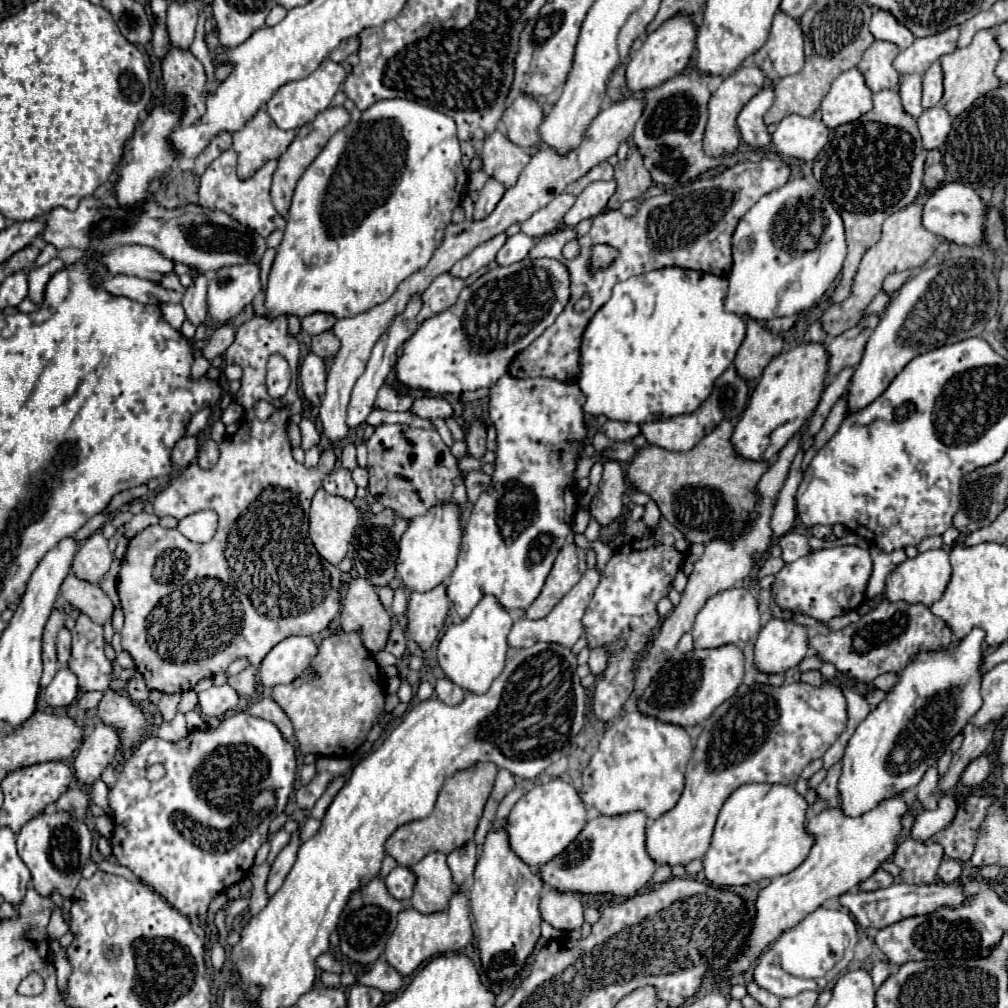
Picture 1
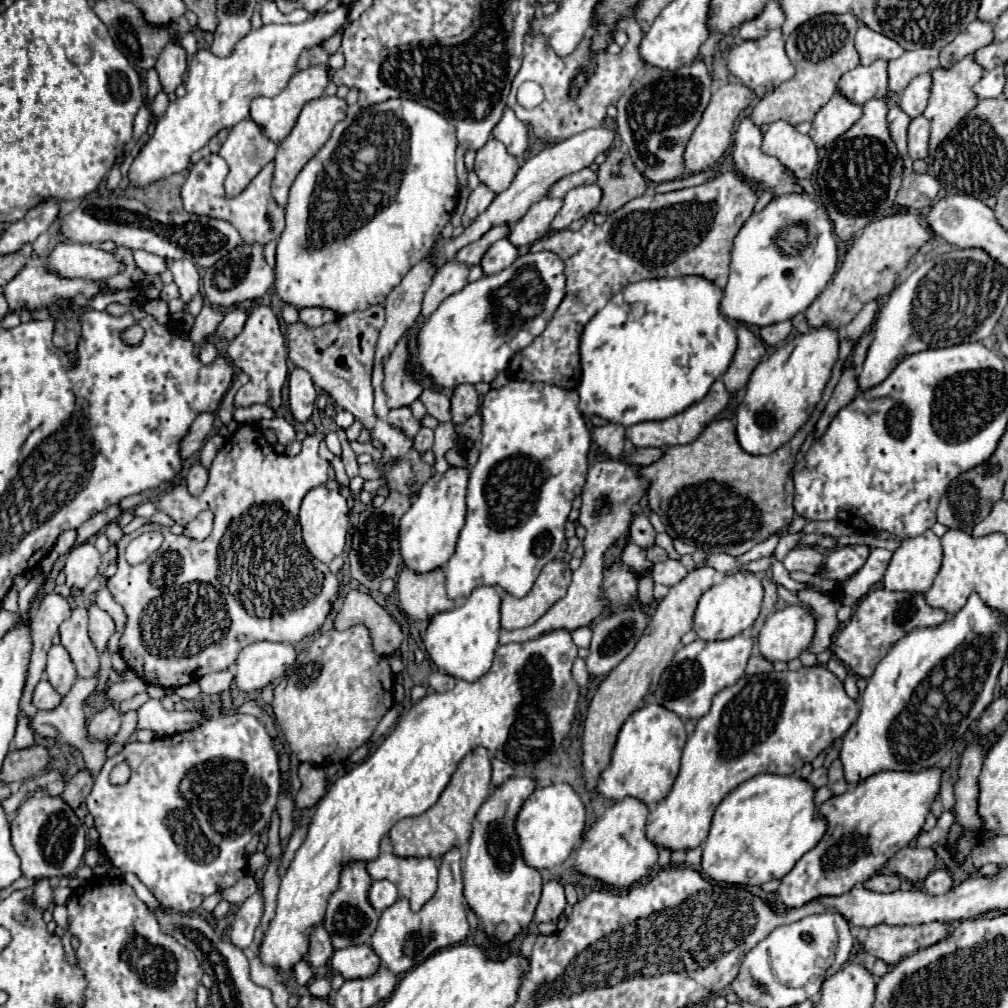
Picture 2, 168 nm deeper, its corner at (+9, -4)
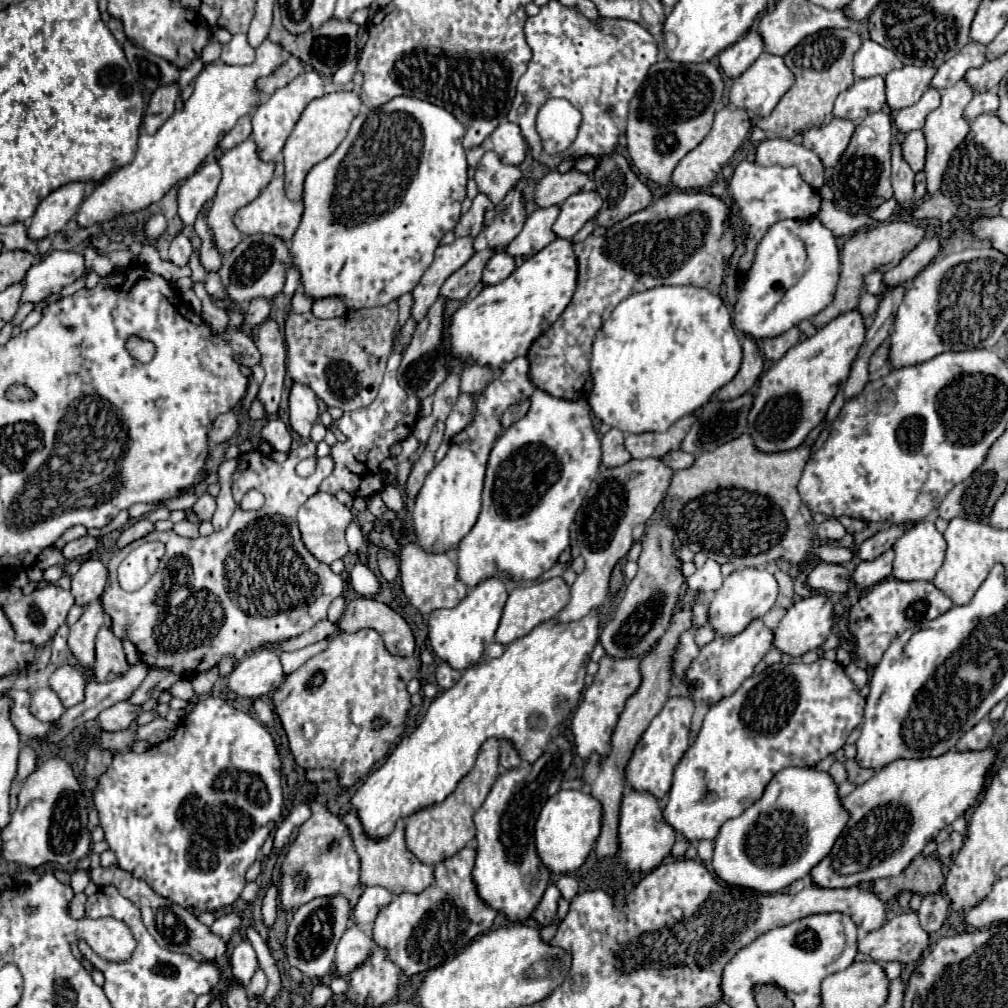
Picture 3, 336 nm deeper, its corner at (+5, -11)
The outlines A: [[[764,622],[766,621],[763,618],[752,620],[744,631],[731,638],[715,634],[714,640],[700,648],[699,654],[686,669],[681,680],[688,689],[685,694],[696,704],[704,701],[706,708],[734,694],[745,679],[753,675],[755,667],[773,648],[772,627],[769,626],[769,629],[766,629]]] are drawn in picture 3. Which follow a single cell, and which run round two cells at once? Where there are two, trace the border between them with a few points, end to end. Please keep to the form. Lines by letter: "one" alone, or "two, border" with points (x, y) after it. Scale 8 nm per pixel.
A: one

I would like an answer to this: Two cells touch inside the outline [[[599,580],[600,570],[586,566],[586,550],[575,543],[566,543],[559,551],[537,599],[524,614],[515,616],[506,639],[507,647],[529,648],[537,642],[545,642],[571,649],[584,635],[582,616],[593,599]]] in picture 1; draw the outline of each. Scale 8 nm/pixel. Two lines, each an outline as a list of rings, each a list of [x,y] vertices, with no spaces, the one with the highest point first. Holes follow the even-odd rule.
[[[566,543],[559,551],[539,596],[525,611],[524,616],[530,620],[547,616],[587,570],[586,550],[575,543]]]
[[[588,569],[583,577],[561,600],[558,604],[543,618],[530,620],[524,614],[515,616],[510,632],[507,636],[507,647],[510,648],[529,648],[537,642],[559,644],[564,648],[571,649],[572,646],[584,635],[582,626],[582,616],[593,599],[594,590],[597,588],[600,580],[599,569]]]

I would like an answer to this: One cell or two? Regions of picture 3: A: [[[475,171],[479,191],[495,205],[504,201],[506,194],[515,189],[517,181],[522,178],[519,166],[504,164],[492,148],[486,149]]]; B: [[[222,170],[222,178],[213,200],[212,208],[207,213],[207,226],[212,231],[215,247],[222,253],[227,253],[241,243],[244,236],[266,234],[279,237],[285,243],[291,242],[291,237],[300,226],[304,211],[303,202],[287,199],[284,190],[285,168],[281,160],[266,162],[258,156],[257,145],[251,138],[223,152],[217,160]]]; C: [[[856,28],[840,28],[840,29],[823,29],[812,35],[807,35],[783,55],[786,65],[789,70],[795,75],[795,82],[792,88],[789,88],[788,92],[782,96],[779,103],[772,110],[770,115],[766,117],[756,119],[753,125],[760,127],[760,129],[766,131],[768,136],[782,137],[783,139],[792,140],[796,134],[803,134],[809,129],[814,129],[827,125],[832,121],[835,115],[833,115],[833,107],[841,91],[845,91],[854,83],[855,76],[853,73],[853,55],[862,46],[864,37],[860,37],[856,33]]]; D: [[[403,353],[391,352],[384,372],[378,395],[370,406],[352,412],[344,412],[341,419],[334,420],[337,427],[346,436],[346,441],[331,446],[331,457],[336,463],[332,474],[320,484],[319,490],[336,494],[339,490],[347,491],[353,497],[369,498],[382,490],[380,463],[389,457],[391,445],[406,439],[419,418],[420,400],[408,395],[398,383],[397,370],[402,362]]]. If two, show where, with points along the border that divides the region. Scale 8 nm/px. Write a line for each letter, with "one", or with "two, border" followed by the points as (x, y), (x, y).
A: one
B: two, border (276, 162), (272, 177), (267, 184), (253, 199), (232, 216), (233, 224), (244, 235)
C: one
D: one

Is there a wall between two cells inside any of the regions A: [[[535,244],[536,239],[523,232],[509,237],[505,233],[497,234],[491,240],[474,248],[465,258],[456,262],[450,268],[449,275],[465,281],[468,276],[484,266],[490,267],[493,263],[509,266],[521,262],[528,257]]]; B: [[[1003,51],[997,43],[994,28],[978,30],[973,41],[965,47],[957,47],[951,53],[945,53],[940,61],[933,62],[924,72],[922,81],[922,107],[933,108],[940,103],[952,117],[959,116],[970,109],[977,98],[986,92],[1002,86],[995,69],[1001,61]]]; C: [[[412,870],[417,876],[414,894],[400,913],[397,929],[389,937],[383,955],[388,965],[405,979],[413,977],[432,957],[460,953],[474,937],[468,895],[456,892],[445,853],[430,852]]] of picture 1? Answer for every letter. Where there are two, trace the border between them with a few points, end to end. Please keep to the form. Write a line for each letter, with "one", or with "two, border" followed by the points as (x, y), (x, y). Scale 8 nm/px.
A: two, border (507, 237), (496, 252), (496, 262)
B: two, border (940, 61), (943, 77), (941, 102)
C: two, border (455, 890), (450, 897), (448, 906), (442, 911), (421, 913), (414, 907), (407, 905)

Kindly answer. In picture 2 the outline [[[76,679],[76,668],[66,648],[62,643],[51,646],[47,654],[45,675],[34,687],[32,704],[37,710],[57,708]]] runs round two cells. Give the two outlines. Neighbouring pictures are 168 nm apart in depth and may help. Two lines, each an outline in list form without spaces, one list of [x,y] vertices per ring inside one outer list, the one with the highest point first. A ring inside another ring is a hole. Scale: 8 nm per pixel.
[[[62,643],[50,647],[44,677],[60,696],[66,696],[72,689],[77,679],[76,668]]]
[[[42,677],[36,687],[32,696],[32,704],[37,710],[52,710],[61,704],[63,696],[56,692],[52,684],[48,683],[47,678]]]

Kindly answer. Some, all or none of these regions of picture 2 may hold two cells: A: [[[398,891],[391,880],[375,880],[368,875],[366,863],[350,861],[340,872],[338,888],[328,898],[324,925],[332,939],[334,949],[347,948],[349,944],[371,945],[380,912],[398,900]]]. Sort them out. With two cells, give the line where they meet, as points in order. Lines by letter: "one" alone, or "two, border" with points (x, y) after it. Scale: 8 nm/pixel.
A: two, border (372, 881), (367, 890), (367, 901), (379, 913)

